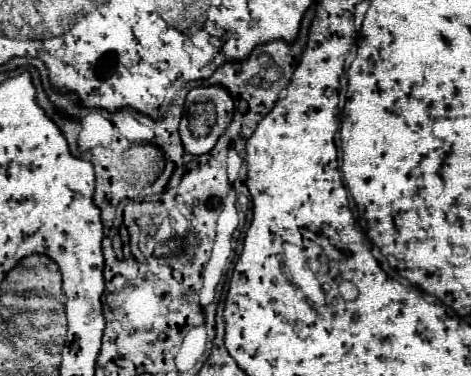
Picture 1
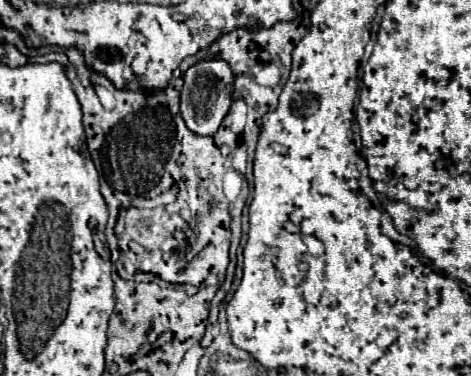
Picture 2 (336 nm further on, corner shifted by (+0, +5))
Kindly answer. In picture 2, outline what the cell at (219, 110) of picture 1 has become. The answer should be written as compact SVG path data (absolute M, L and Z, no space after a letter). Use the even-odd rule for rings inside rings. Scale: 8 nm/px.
M210 58L210 60L200 60L194 66L190 66L184 72L184 88L180 92L180 110L186 126L202 136L210 136L218 130L220 122L228 114L230 102L232 102L232 90L234 90L234 76L222 58Z

